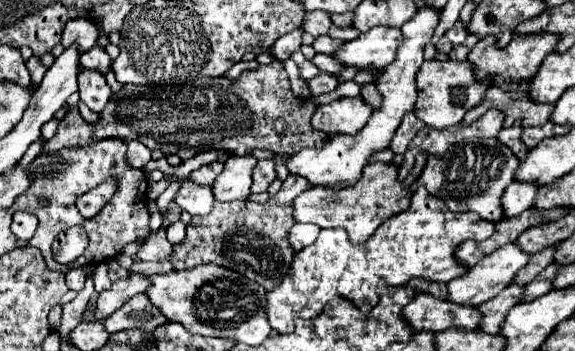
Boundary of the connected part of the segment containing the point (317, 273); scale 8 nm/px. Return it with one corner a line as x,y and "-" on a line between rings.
418,188
412,194
410,208
384,222
362,244
350,244
346,230
320,230
312,246
294,254
290,272
284,276
282,284
268,292
268,324
278,334
290,334
294,318
314,318
334,294
344,296
360,310
368,310
368,304
376,300
378,282
386,286
400,286
412,278
450,282
466,272
464,266
456,262
454,250
468,238
486,240
492,230
492,222
476,220
472,212
450,212
444,202
432,198
424,188

